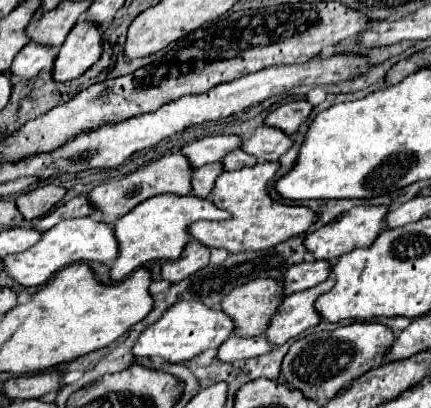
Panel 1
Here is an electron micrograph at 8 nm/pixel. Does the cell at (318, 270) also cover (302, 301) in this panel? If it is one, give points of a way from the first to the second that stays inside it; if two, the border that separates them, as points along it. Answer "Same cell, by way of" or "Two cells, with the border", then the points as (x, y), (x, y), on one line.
Two cells, with the border (285, 297), (296, 292), (303, 292), (304, 290), (314, 288), (314, 286), (325, 282), (331, 276)

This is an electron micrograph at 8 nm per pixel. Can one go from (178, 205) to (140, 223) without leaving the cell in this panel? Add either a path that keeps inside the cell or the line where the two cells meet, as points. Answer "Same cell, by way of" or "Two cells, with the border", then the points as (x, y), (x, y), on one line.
Same cell, by way of (168, 215)

